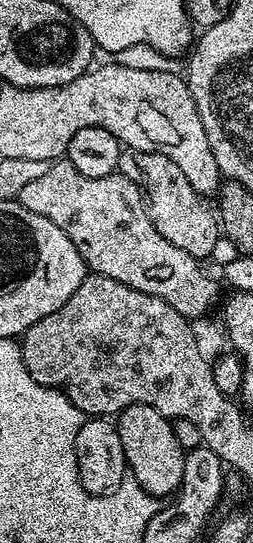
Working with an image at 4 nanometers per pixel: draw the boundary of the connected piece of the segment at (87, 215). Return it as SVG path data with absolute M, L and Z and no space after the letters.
M55 160L48 172L21 190L17 201L28 212L52 220L76 244L76 252L80 252L93 273L148 292L172 304L187 320L202 318L219 305L218 286L202 271L203 263L156 232L152 220L148 220L142 191L123 174L84 176L84 172L76 172L71 162Z

